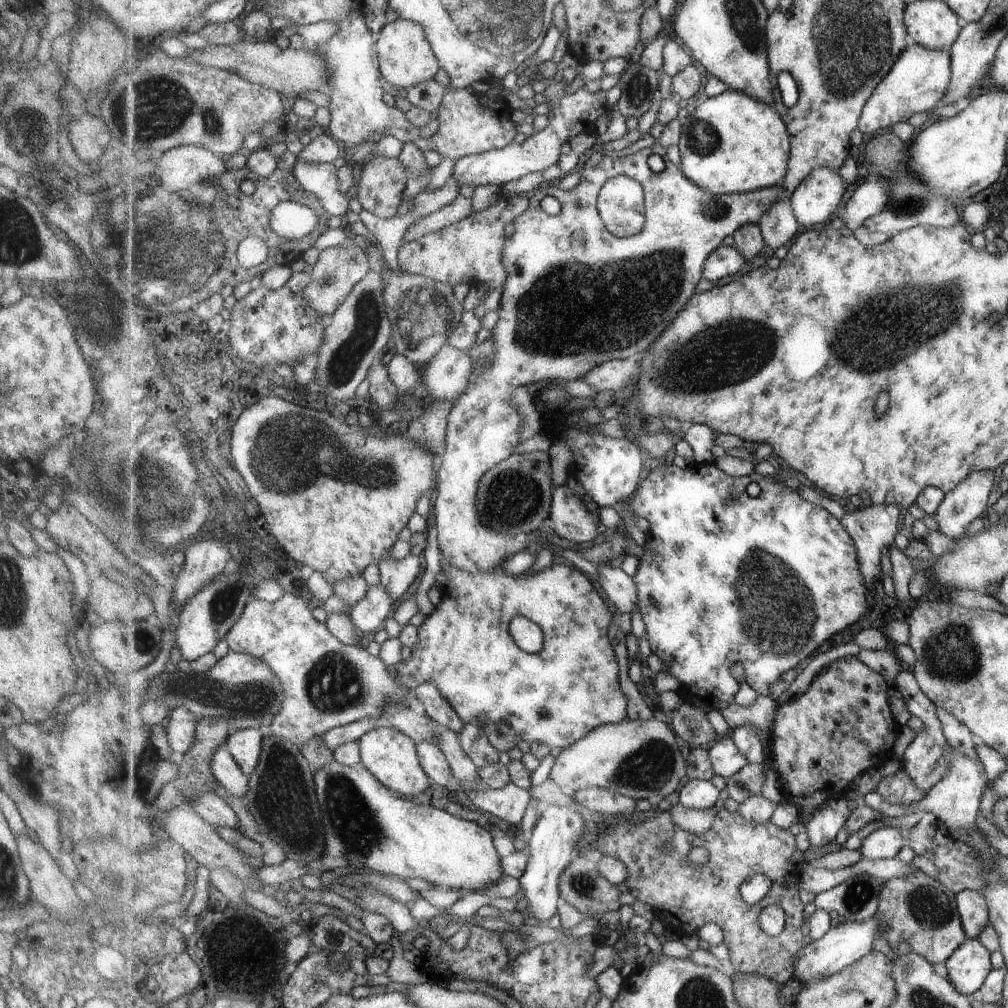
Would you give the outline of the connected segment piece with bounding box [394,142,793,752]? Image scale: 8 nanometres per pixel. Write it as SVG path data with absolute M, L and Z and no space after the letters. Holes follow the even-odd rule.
M654 142L650 147L640 149L633 154L629 154L623 158L611 158L607 154L602 154L601 151L593 153L584 164L584 168L581 169L580 174L582 179L580 183L573 189L562 190L556 183L550 183L543 186L541 189L530 195L530 208L527 209L521 216L518 216L514 220L514 232L507 238L507 246L505 252L503 252L503 258L506 259L507 269L510 277L507 279L506 285L503 289L503 300L501 300L501 306L498 308L499 320L495 327L492 329L492 337L496 352L493 352L493 356L489 358L487 364L479 364L479 360L473 360L475 362L475 368L471 372L471 378L469 378L469 386L465 388L463 396L455 402L452 411L448 418L448 431L446 434L447 448L445 454L440 460L438 472L436 473L437 480L437 499L434 504L435 523L437 530L438 546L440 548L440 572L445 574L449 578L449 584L442 589L442 597L440 602L435 606L430 615L427 616L427 620L419 626L417 629L418 642L412 648L411 658L407 660L400 660L394 665L397 668L397 678L401 682L401 686L405 686L410 691L417 690L419 686L429 682L429 684L435 684L439 689L439 692L443 694L443 698L451 704L455 709L455 712L464 720L465 723L479 724L479 716L487 716L487 722L483 727L483 732L487 735L487 738L491 741L491 744L501 752L507 752L511 748L515 747L518 741L527 740L527 742L540 742L550 747L557 746L557 748L566 749L569 746L573 746L575 742L585 738L592 730L598 729L603 725L621 724L623 720L627 720L628 716L628 702L626 691L623 689L623 680L621 678L621 668L617 658L615 658L615 652L613 652L613 645L609 638L609 626L611 626L611 620L613 614L611 608L608 606L606 600L601 598L595 584L589 574L581 571L577 567L570 563L563 561L562 559L554 559L553 562L543 568L543 572L537 572L537 574L523 574L519 576L507 576L503 572L503 566L505 562L511 558L514 554L525 551L527 548L527 538L513 538L513 536L507 536L507 534L499 534L495 530L491 530L489 526L485 526L481 520L479 520L479 508L477 508L477 492L479 492L479 482L481 478L493 468L496 464L503 462L506 458L509 458L515 452L517 444L521 442L521 432L523 432L523 416L519 414L519 410L515 408L515 404L509 404L513 400L513 394L517 392L517 388L521 386L529 386L531 383L539 382L539 380L547 378L560 378L562 380L583 380L583 376L587 372L591 372L595 366L601 366L603 362L611 362L612 360L625 360L626 358L634 357L635 355L647 354L647 350L651 350L651 346L655 346L655 342L665 334L665 330L675 322L675 318L681 314L683 306L687 306L687 302L695 296L699 283L703 279L703 270L706 265L707 258L717 250L723 240L727 236L733 236L742 226L754 224L757 226L765 214L769 214L771 210L775 210L775 206L779 206L781 202L787 202L793 196L793 193L789 192L785 186L773 186L773 188L761 189L751 191L748 193L733 193L724 195L714 195L706 190L703 190L702 186L697 186L695 182L691 182L690 178L686 177L686 174L682 171L682 167L673 164L667 156L667 148L662 143ZM658 154L665 162L665 169L660 173L651 172L649 169L649 156ZM616 176L629 176L634 178L637 182L640 182L644 186L646 194L646 223L645 230L633 238L619 238L615 236L604 224L603 218L598 208L598 198L603 186L606 182L609 182L611 178ZM547 196L554 196L561 202L561 211L557 215L549 215L543 208L541 208L541 201ZM515 616L525 616L533 622L537 622L543 632L545 632L545 646L539 654L527 654L523 652L511 632L509 632L509 622L515 618ZM503 724L511 727L512 735L505 736L501 732L501 726Z

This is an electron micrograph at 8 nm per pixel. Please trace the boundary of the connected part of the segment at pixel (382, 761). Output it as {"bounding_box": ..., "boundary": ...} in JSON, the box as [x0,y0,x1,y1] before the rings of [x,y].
{"bounding_box":[359,725,433,799],"boundary":[[[379,725],[364,734],[359,740],[361,764],[371,771],[387,788],[394,790],[398,795],[417,799],[419,792],[425,792],[433,785],[430,775],[422,766],[418,747],[413,738],[395,727]]]}

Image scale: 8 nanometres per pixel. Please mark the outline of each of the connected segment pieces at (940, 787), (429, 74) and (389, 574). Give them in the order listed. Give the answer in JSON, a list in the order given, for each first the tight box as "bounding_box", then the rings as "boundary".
[{"bounding_box":[862,750,990,842],"boundary":[[[953,750],[953,760],[949,762],[949,772],[945,774],[943,780],[937,782],[937,786],[931,789],[925,798],[921,798],[919,802],[913,804],[891,804],[887,802],[887,798],[883,798],[876,789],[867,793],[862,803],[869,806],[877,812],[881,812],[884,816],[907,816],[915,812],[930,812],[938,816],[949,828],[949,832],[957,842],[967,842],[967,834],[975,828],[975,820],[982,814],[983,796],[990,786],[989,778],[985,775],[983,762],[971,760],[967,755],[961,754],[959,750]]]},{"bounding_box":[376,18,442,88],"boundary":[[[398,18],[385,25],[376,37],[382,76],[396,88],[411,88],[421,82],[433,80],[442,67],[439,66],[439,59],[427,40],[427,31],[418,22]]]},{"bounding_box":[377,551,418,602],"boundary":[[[391,551],[383,558],[383,562],[377,564],[379,581],[387,590],[393,602],[400,600],[401,596],[407,596],[407,589],[417,575],[418,556],[409,554],[403,560],[393,560]]]}]

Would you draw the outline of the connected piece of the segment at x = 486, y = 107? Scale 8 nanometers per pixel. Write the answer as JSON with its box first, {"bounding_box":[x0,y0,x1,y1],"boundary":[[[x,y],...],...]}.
{"bounding_box":[428,87,517,160],"boundary":[[[447,87],[447,94],[441,108],[435,115],[438,118],[439,128],[435,134],[428,138],[432,150],[437,152],[442,158],[450,158],[451,160],[459,160],[467,155],[481,154],[489,152],[493,149],[502,149],[507,145],[514,144],[513,140],[517,136],[517,124],[510,120],[510,114],[513,108],[509,106],[504,98],[499,94],[491,97],[485,93],[469,92],[467,89],[459,90],[459,88]]]}

